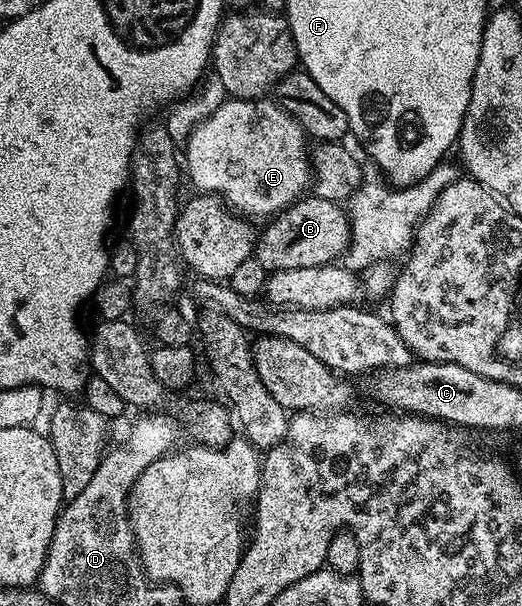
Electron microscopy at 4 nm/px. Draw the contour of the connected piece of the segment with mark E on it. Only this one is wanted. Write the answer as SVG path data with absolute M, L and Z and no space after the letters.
M241 97L227 98L225 103L222 103L215 111L210 112L193 131L189 132L186 143L186 151L184 147L184 175L190 178L190 183L198 193L207 195L220 196L223 204L227 208L233 209L237 214L245 217L247 220L255 221L254 219L262 219L261 221L269 220L271 217L278 215L295 203L300 198L303 198L304 192L311 186L312 183L312 163L308 158L308 147L306 151L306 143L308 144L308 136L302 130L302 126L295 120L283 107L278 106L277 102L271 101L269 98L263 97L260 99L243 99Z

